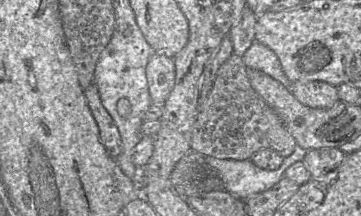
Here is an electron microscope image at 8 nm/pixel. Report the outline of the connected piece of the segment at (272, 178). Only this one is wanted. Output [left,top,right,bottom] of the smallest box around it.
[205,144,308,200]

